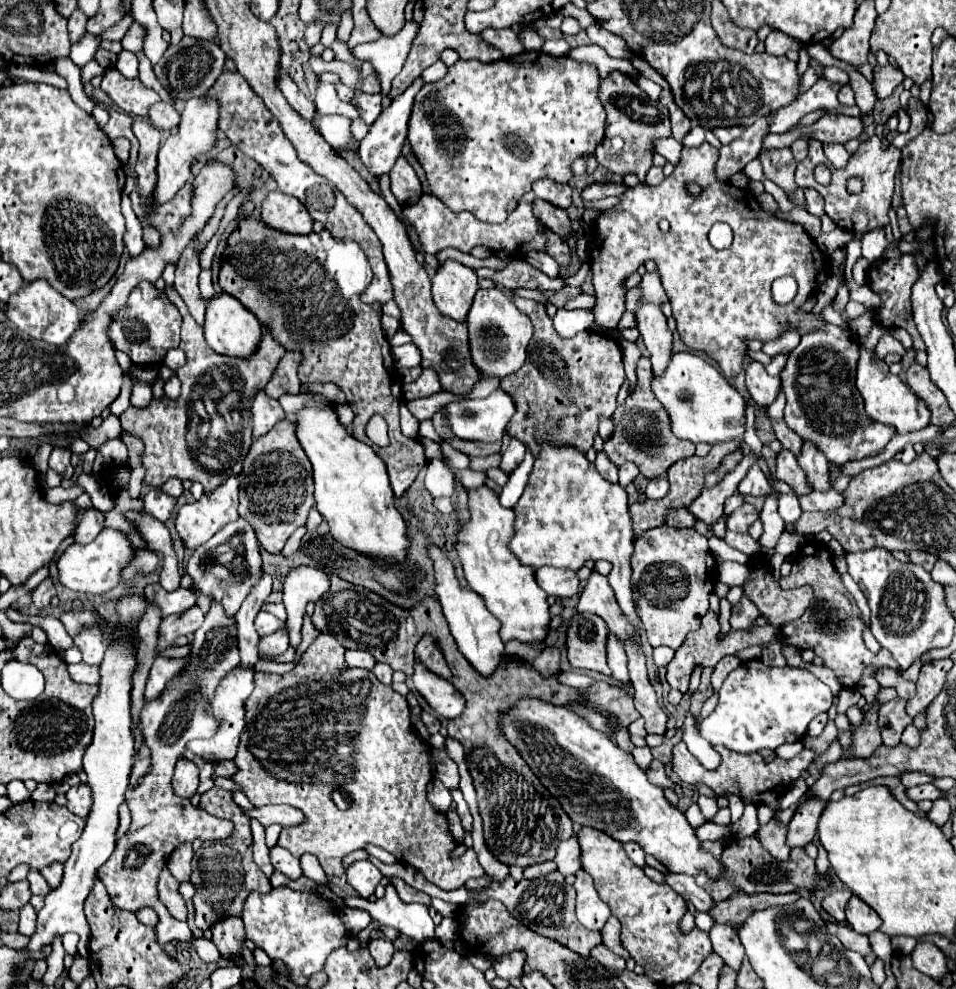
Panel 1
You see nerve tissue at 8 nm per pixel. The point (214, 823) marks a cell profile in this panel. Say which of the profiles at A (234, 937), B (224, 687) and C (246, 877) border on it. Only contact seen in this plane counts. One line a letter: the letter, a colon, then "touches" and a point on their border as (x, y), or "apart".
A: touches (216, 947)
B: touches (204, 738)
C: touches (219, 817)

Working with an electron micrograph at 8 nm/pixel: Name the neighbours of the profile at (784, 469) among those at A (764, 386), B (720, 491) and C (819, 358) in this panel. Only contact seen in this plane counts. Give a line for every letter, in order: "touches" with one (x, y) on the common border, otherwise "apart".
A: apart
B: apart
C: apart

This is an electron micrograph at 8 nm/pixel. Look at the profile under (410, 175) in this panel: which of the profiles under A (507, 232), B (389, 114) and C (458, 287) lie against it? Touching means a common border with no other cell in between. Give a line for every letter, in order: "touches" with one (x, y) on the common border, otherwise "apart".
A: touches (415, 200)
B: touches (394, 163)
C: apart

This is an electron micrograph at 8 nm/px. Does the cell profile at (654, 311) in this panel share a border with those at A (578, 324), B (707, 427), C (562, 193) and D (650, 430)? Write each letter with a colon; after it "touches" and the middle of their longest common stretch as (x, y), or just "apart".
A: apart
B: touches (665, 366)
C: apart
D: touches (650, 364)

